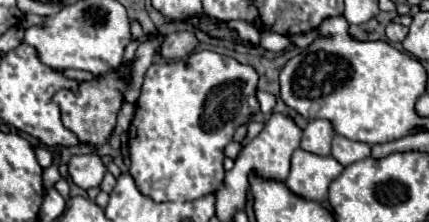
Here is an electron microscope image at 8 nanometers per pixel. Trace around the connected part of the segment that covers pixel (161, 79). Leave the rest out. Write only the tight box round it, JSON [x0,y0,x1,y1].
[129,51,259,201]

